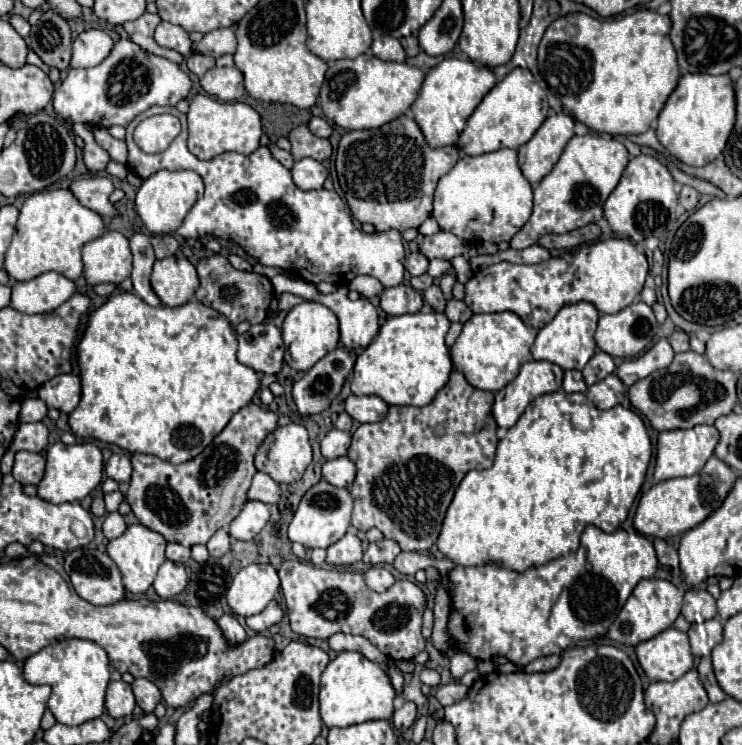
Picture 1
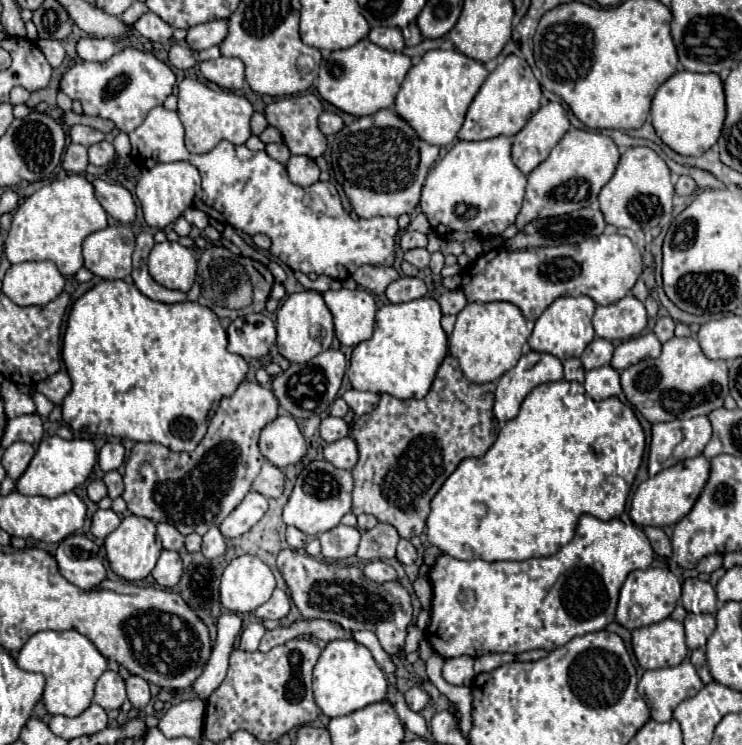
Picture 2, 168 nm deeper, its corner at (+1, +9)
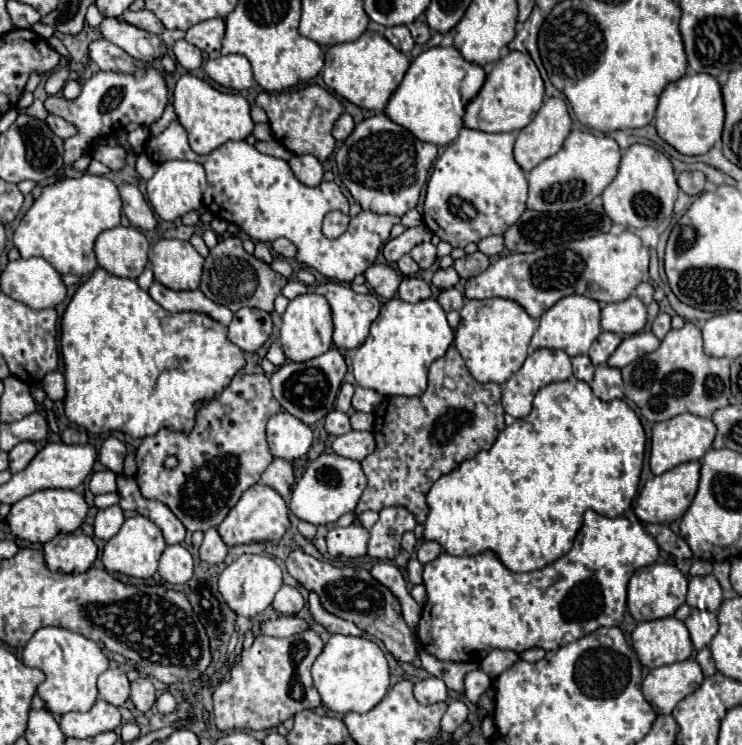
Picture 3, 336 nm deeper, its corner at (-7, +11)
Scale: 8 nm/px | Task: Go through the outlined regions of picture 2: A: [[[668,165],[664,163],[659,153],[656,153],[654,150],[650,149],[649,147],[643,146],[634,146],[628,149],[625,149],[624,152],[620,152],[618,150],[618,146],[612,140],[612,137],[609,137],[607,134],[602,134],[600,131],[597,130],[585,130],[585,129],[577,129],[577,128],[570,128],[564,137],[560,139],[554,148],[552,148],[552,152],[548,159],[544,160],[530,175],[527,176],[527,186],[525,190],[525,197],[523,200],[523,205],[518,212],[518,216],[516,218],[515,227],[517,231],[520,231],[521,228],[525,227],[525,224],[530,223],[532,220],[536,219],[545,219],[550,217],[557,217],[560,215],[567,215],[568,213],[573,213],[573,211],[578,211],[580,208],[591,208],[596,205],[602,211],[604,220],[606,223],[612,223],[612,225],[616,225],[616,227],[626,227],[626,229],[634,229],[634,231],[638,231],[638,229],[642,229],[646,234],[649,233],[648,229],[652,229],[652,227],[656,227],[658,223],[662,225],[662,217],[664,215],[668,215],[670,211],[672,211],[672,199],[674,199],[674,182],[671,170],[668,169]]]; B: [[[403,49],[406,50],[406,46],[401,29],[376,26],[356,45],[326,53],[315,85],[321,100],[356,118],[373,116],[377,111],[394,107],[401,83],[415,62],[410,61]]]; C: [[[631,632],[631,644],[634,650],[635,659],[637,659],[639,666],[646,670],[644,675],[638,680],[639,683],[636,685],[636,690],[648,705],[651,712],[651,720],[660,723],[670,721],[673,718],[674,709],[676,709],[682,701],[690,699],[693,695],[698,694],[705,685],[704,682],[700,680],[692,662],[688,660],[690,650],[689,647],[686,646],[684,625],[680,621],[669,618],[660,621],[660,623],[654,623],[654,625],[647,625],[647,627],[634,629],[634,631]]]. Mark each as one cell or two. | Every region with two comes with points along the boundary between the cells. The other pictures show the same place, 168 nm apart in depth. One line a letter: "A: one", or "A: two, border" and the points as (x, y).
A: two, border (622, 153), (613, 175), (599, 190), (596, 198), (597, 202)
B: two, border (366, 38), (383, 48), (401, 52)
C: two, border (687, 659), (673, 666), (646, 670)

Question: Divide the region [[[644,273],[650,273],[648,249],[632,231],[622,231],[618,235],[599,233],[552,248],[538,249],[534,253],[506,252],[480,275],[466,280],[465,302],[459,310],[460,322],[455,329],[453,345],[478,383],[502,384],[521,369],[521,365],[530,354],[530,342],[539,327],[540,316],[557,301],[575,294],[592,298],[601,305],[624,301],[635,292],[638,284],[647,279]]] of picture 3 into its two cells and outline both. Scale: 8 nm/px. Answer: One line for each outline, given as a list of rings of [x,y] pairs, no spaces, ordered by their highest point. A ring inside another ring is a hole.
[[[632,231],[618,235],[599,233],[557,245],[538,249],[534,253],[510,253],[499,257],[476,277],[466,280],[465,298],[486,300],[493,297],[516,301],[528,315],[539,319],[557,301],[568,295],[584,295],[598,304],[616,303],[628,299],[638,284],[647,279],[648,249]]]
[[[501,297],[486,300],[465,298],[459,317],[453,345],[478,383],[502,384],[521,369],[530,354],[530,342],[539,327],[539,319],[530,317],[516,301]]]

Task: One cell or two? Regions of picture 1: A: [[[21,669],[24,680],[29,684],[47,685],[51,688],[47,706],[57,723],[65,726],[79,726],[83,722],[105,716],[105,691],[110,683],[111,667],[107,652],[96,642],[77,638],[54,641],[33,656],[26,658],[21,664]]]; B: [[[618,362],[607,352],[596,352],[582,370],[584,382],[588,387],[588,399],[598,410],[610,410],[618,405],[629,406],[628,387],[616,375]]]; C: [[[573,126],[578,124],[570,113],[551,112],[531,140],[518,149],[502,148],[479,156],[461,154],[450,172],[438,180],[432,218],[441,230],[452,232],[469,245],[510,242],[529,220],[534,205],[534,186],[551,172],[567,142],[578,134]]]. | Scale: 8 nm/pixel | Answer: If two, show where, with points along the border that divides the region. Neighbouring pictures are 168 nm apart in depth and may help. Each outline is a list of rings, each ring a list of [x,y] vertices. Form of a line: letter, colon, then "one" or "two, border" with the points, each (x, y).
A: one
B: two, border (615, 373), (609, 373), (587, 386)
C: two, border (516, 149), (520, 172), (533, 187)

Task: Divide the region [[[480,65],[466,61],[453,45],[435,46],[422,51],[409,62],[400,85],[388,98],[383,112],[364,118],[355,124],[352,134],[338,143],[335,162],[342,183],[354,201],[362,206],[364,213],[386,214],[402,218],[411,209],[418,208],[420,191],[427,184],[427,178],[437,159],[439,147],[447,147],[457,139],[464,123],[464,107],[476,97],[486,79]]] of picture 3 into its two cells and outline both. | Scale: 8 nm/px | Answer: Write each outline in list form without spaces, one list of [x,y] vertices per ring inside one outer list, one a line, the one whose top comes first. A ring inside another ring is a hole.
[[[453,45],[426,49],[409,62],[404,78],[388,98],[383,113],[416,139],[438,148],[447,147],[457,139],[464,125],[464,107],[484,85],[487,75],[484,71],[480,65],[466,61]]]
[[[379,112],[355,124],[352,134],[338,143],[335,162],[344,187],[364,213],[370,211],[402,218],[411,209],[418,208],[420,191],[427,184],[438,151],[437,145],[416,139]]]

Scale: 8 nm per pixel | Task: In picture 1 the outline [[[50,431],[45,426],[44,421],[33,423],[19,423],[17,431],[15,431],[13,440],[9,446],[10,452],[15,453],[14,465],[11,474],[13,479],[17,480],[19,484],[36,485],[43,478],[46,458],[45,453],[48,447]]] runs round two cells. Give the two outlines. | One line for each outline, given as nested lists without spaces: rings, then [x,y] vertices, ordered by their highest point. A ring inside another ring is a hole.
[[[44,421],[33,423],[19,423],[13,440],[9,446],[10,452],[29,451],[45,453],[48,447],[50,431]]]
[[[19,451],[15,453],[11,474],[23,486],[36,485],[43,478],[45,464],[42,453]]]

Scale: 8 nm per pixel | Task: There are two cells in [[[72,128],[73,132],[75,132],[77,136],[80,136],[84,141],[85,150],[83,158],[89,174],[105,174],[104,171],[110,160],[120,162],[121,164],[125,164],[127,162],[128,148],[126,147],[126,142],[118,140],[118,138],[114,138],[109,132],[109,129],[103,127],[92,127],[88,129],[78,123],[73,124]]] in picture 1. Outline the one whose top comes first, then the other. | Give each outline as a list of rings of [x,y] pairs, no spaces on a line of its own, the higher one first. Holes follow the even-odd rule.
[[[73,124],[73,132],[84,141],[83,158],[89,174],[105,174],[104,171],[109,164],[111,157],[94,140],[92,129],[88,129],[81,124]]]
[[[92,127],[95,142],[109,153],[111,160],[125,164],[128,160],[128,148],[126,142],[114,138],[109,129],[103,127]]]

